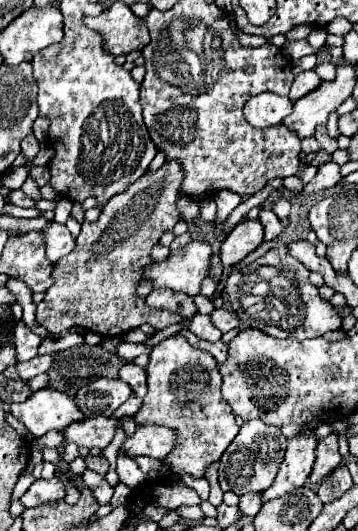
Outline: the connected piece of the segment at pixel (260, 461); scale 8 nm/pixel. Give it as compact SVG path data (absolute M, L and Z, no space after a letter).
M259 419L255 421L245 421L239 429L237 439L227 447L225 455L219 461L219 485L223 491L233 491L237 495L245 493L261 493L267 487L271 487L277 469L283 461L287 447L287 437L281 433L281 429L271 427L261 423Z

